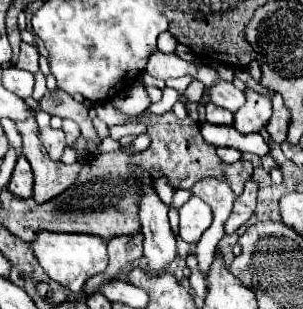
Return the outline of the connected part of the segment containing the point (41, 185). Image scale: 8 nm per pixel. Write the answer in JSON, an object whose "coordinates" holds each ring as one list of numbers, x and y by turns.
{"coordinates":[[19,121,17,123,19,133,23,135,23,155,29,159,35,175,35,195,33,199,37,203,47,203,49,199,61,195,65,189,69,189,81,171,81,165,67,167,57,161,51,161,47,153,43,153,43,145,37,137,37,123,31,121]]}

